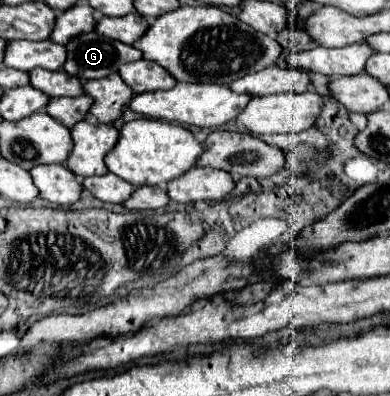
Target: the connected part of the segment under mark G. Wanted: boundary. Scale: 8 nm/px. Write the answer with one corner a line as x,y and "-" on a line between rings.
89,32
89,34
81,34
79,38
73,38
67,44
67,62
63,70
71,76
93,80
93,78
105,78
107,74
117,72
119,64
123,62
135,62
135,60
117,60
117,58
141,60
143,54
139,54
135,46

